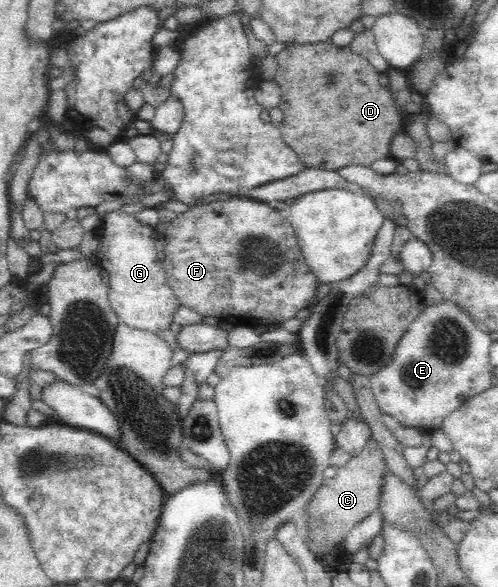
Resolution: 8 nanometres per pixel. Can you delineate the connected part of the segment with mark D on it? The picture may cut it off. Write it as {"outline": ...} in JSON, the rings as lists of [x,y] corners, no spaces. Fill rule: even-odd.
{"outline":[[[321,41],[286,45],[276,54],[276,61],[273,80],[282,89],[278,107],[283,111],[283,120],[279,127],[283,140],[299,155],[306,168],[339,171],[349,164],[370,167],[376,160],[390,156],[390,142],[401,128],[404,113],[395,104],[389,88],[379,84],[380,73],[366,58],[353,53],[349,45],[337,46],[331,41]]]}

